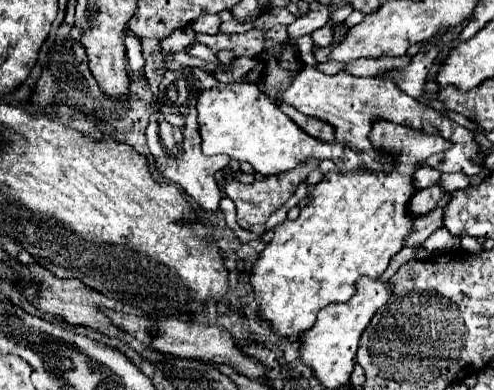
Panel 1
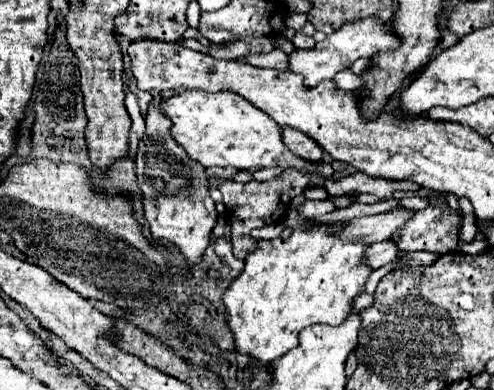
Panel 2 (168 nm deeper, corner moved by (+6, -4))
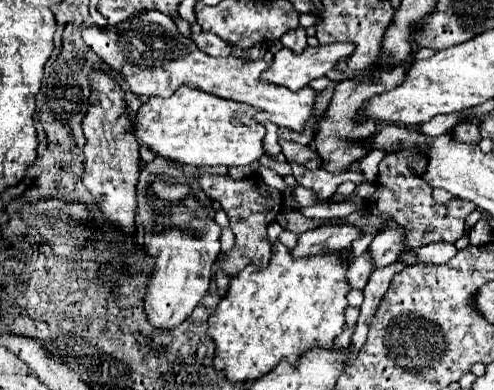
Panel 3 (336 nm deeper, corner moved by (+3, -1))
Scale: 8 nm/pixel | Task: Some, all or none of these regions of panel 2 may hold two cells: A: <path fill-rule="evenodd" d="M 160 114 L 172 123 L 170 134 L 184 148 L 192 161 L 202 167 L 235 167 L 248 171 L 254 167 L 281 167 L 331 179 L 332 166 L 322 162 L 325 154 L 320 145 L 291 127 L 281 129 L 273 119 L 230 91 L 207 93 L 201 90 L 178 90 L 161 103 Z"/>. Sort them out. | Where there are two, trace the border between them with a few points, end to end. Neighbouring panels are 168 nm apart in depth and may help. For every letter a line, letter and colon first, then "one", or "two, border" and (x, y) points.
A: two, border (282, 129), (280, 132), (281, 141), (294, 154), (306, 160), (321, 162)

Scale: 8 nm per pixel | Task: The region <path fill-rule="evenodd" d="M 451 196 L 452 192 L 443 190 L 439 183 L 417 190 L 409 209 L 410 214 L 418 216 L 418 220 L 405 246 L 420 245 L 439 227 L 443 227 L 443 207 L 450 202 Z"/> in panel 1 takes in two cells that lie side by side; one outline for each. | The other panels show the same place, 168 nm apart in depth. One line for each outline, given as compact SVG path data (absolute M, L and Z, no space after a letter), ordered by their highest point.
M439 183L417 190L414 198L410 201L410 214L421 216L430 214L430 211L437 210L437 208L446 207L451 196L452 192L443 190Z
M437 208L437 210L430 211L430 214L418 216L417 222L414 223L414 233L408 237L405 246L420 245L439 227L443 227L443 208Z

